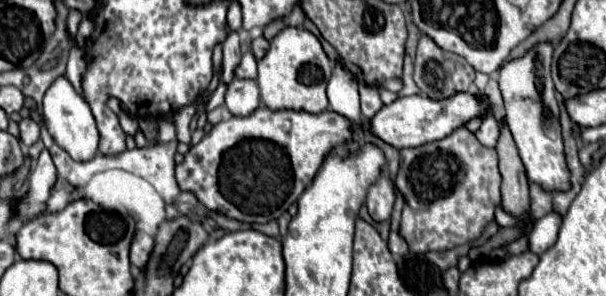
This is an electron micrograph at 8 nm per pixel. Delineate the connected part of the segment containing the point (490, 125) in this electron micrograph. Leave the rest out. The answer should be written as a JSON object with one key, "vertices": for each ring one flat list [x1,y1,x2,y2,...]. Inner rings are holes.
{"vertices":[[489,115,489,117,483,119,483,123,481,123,481,127,479,127,479,131,477,131,475,135,477,135,477,139,479,139,481,145,485,145,485,147,495,147,497,139,499,139,499,133,501,133,501,131,499,131,499,125,497,125,495,117]]}

